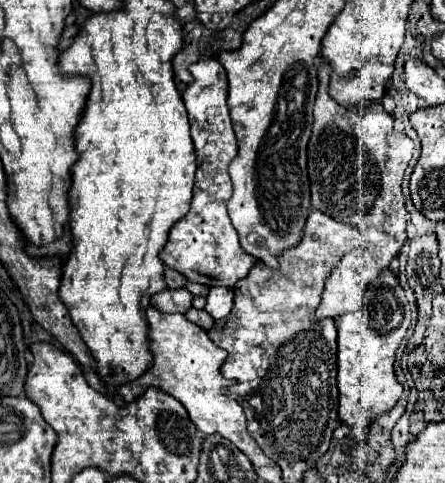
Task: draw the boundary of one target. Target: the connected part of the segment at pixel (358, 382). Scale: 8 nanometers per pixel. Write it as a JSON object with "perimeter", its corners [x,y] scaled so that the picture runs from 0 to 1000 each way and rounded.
{"perimeter":[[[867,553],[840,586],[822,598],[813,619],[813,636],[800,648],[778,648],[755,660],[760,677],[760,810],[764,810],[764,843],[760,859],[773,876],[791,880],[791,901],[800,913],[822,913],[827,880],[858,855],[876,851],[903,818],[903,797],[885,776],[885,731],[908,702],[921,673],[921,631],[908,611],[908,598],[894,586],[894,573]]]}

